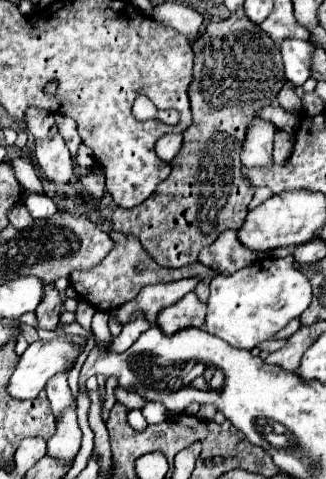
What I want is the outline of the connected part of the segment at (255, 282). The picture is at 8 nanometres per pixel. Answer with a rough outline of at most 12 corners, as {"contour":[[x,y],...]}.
{"contour":[[292,255],[210,281],[206,331],[236,349],[300,317]]}

